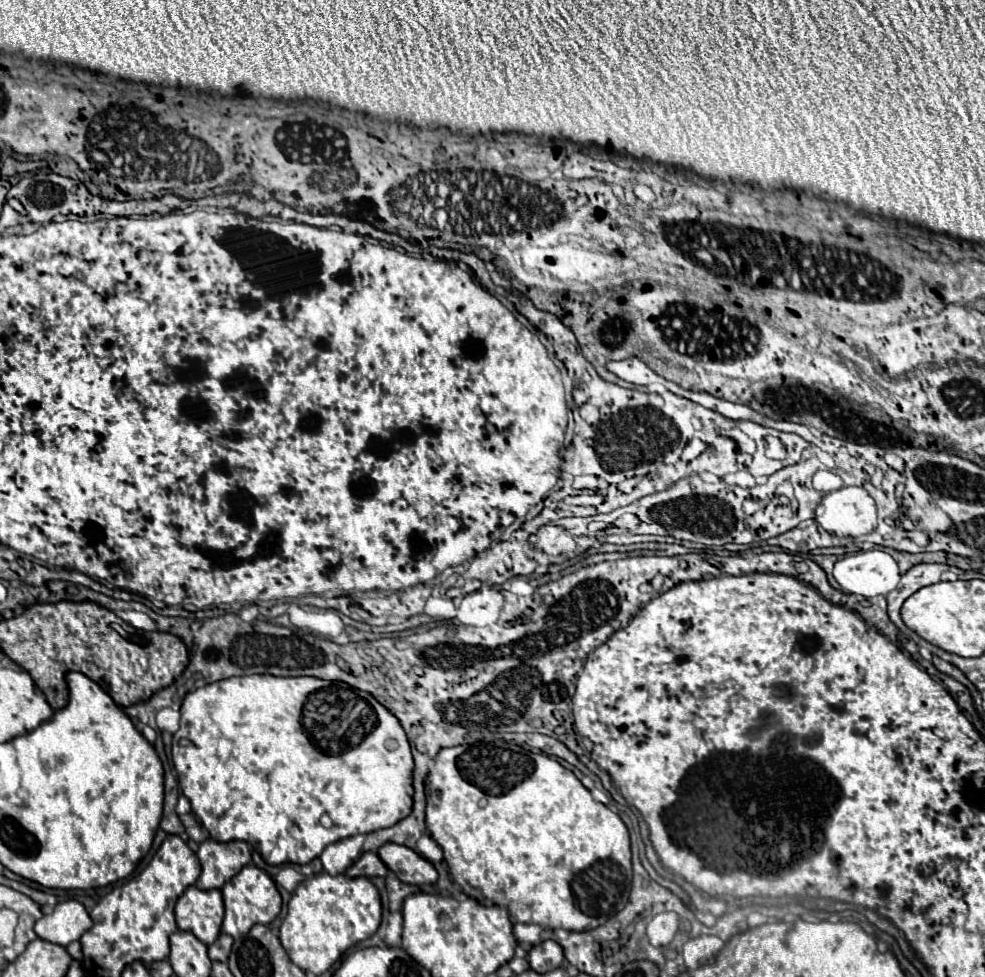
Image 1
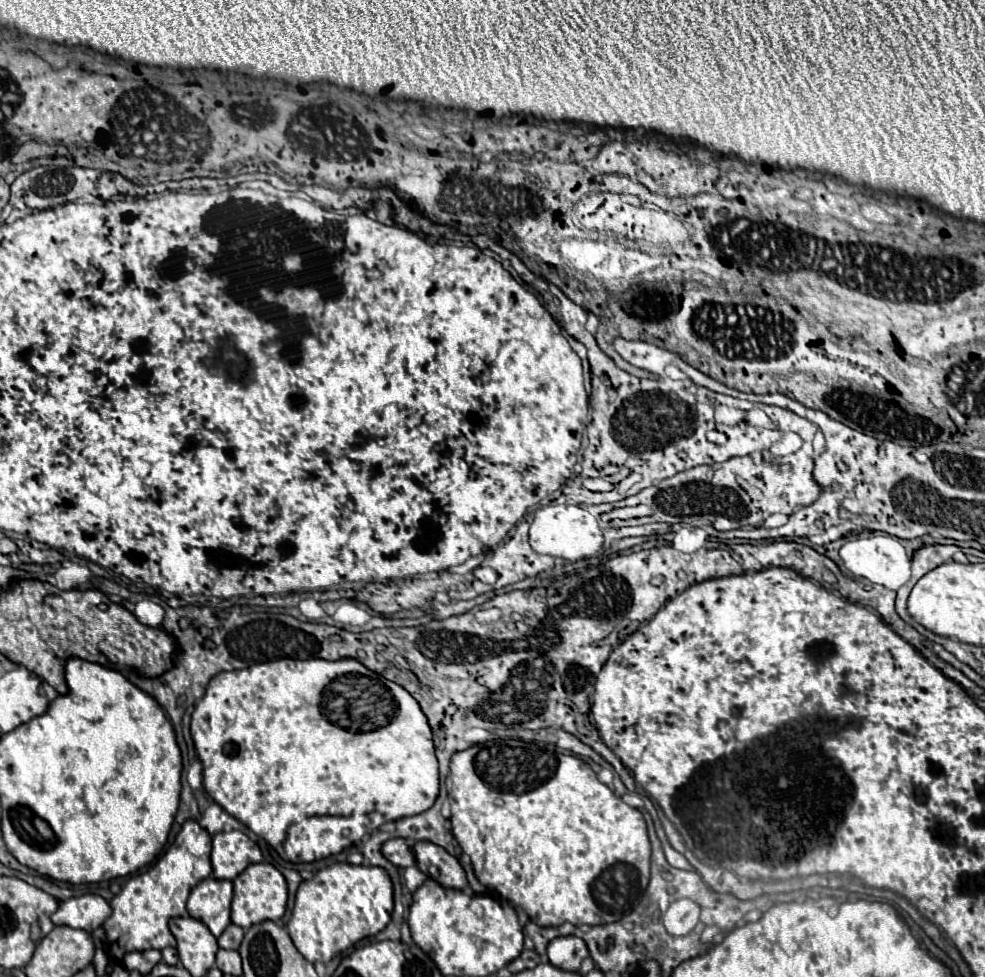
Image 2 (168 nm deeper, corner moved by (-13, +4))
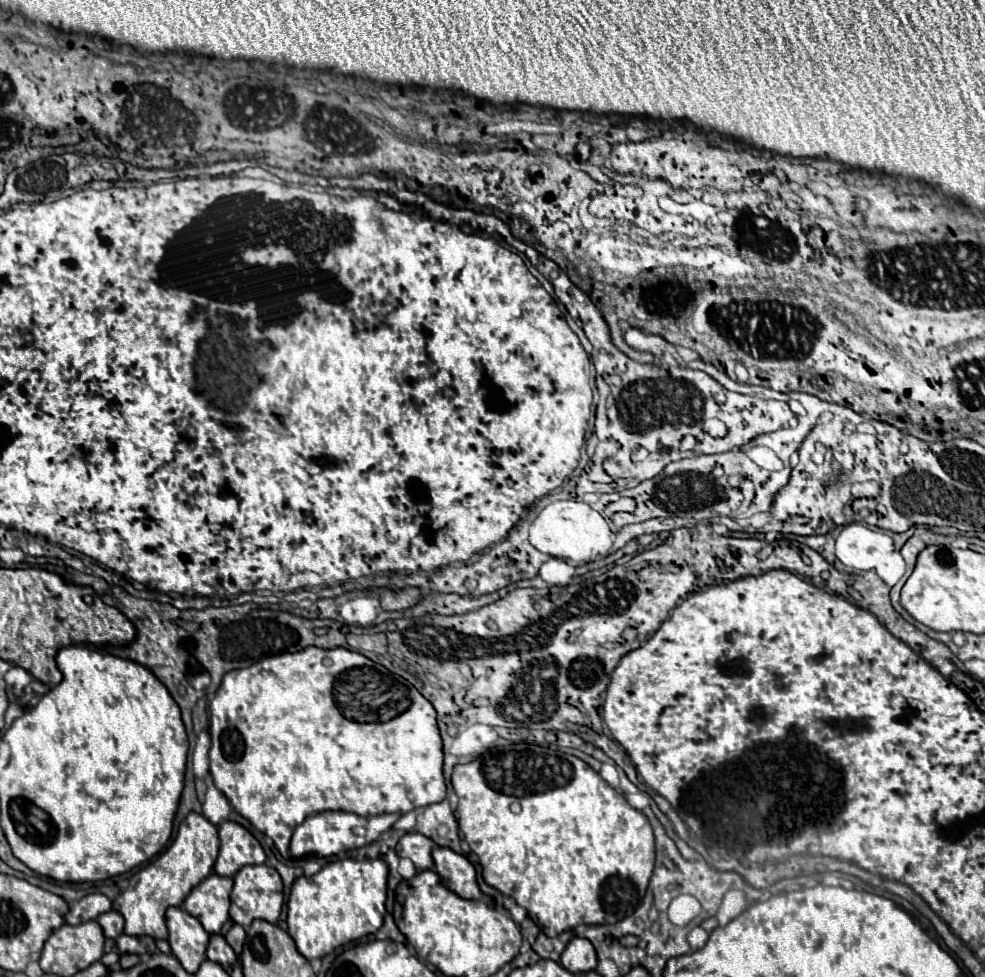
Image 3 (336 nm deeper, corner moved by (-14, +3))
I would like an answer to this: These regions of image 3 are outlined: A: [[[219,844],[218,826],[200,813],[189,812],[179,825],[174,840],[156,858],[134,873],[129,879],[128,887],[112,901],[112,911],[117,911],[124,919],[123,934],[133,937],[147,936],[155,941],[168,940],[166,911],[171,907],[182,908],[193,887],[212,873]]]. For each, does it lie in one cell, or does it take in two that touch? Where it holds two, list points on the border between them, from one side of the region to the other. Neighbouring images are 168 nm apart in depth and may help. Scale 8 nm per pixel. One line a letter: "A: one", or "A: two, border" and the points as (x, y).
A: one

